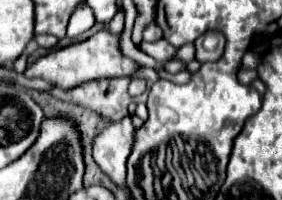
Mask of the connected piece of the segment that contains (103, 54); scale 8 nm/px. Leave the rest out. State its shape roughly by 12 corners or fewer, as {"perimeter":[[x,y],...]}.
{"perimeter":[[104,28],[48,52],[28,78],[72,90],[102,78],[130,78],[140,64]]}

